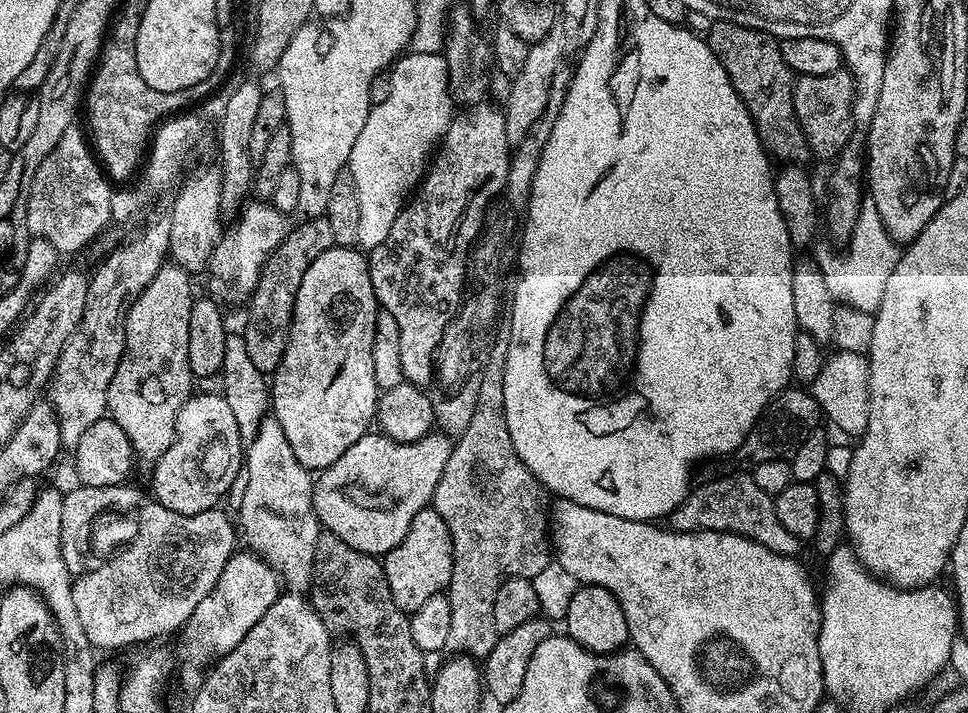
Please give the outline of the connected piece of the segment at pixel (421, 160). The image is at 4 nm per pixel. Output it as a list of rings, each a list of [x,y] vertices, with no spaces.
[[[409,51],[401,55],[390,68],[391,91],[383,102],[369,107],[368,117],[358,133],[358,142],[348,159],[347,171],[352,173],[354,186],[358,186],[358,206],[362,222],[358,226],[358,245],[371,250],[386,242],[394,218],[403,210],[426,172],[426,165],[434,149],[444,139],[454,115],[452,91],[448,88],[448,63],[440,52]]]

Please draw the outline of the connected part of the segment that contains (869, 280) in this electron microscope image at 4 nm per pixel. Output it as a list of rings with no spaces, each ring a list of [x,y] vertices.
[[[870,202],[861,203],[860,213],[853,222],[846,243],[848,249],[845,252],[824,252],[818,257],[822,277],[826,278],[827,289],[837,305],[874,314],[882,302],[886,282],[900,261],[901,245],[893,240],[886,226],[882,226],[882,218]]]

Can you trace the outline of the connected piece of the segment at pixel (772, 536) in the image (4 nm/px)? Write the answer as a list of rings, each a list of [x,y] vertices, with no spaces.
[[[727,474],[717,480],[708,480],[691,489],[688,497],[681,502],[672,512],[670,527],[674,532],[733,532],[739,536],[745,536],[756,540],[762,546],[766,546],[775,552],[781,552],[784,556],[796,556],[801,541],[796,539],[782,522],[778,522],[776,502],[773,497],[766,494],[754,482],[748,474]]]

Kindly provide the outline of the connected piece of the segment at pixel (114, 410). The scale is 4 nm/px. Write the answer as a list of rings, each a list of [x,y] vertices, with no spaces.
[[[171,262],[165,263],[164,267],[158,270],[158,274],[154,274],[152,281],[144,287],[142,294],[138,294],[138,298],[132,303],[124,319],[124,353],[118,362],[118,370],[114,370],[114,378],[110,382],[107,415],[114,422],[118,422],[118,426],[122,426],[122,430],[126,432],[126,438],[130,438],[130,446],[136,451],[137,461],[144,463],[145,460],[148,466],[155,465],[156,461],[162,458],[162,454],[166,454],[170,442],[174,442],[178,410],[182,410],[183,404],[189,400],[189,397],[194,392],[194,388],[192,388],[194,377],[190,370],[190,362],[188,361],[188,355],[190,354],[190,310],[192,309],[194,299],[192,280],[193,277],[185,268],[179,268]]]

